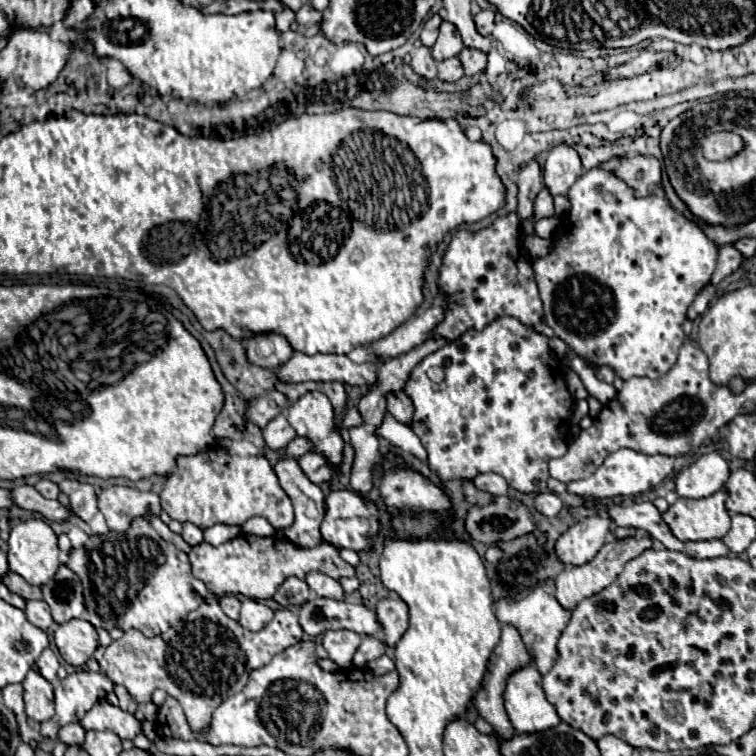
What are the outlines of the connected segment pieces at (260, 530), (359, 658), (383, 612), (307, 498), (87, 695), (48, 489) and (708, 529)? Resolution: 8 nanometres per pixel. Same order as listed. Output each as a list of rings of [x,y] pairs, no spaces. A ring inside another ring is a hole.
[[[260,516],[250,518],[250,520],[242,526],[242,530],[244,530],[246,534],[254,534],[254,536],[274,536],[274,534],[276,534],[276,530],[270,526],[270,522],[264,520],[264,518],[260,518]]]
[[[362,636],[362,644],[360,644],[360,648],[358,648],[358,652],[356,652],[352,662],[356,666],[366,666],[370,660],[380,658],[384,654],[384,648],[386,648],[384,642],[380,642],[378,638],[374,638],[374,636]]]
[[[384,598],[376,606],[376,614],[378,614],[378,622],[384,628],[386,644],[394,646],[402,638],[408,626],[410,616],[406,610],[406,602],[402,602],[402,598]]]
[[[284,454],[276,464],[274,464],[274,472],[280,480],[280,486],[284,488],[284,492],[290,496],[292,504],[294,504],[294,524],[290,528],[284,528],[282,534],[286,540],[294,542],[294,546],[316,546],[322,542],[322,534],[320,534],[320,522],[324,518],[324,494],[322,490],[310,482],[310,478],[306,478],[306,474],[302,474],[302,468],[298,466],[298,462],[294,458],[290,458],[288,454]]]
[[[74,672],[70,676],[66,676],[60,686],[54,690],[54,706],[56,706],[56,714],[48,720],[40,724],[40,744],[38,748],[42,748],[44,752],[52,752],[56,742],[58,742],[58,730],[70,722],[78,722],[84,718],[84,714],[94,706],[94,702],[104,700],[106,694],[110,692],[110,680],[104,672]]]
[[[40,478],[40,480],[34,484],[34,488],[36,488],[44,498],[58,498],[58,494],[60,494],[60,488],[58,488],[52,480],[46,480],[46,478]]]
[[[724,490],[700,500],[678,498],[678,502],[662,514],[662,520],[682,542],[716,540],[730,530],[730,516],[724,500]]]

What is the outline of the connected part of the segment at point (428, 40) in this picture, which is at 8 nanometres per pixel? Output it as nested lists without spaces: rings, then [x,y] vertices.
[[[434,14],[422,28],[422,34],[420,34],[420,40],[424,46],[432,46],[438,38],[438,26],[442,24],[442,18],[438,14]]]

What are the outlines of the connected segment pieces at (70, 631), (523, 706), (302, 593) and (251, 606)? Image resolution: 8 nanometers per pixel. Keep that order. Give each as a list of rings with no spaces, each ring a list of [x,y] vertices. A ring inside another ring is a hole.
[[[72,618],[56,628],[54,642],[66,664],[84,666],[98,648],[98,634],[90,622]]]
[[[526,664],[510,674],[504,690],[504,706],[518,732],[542,732],[560,722],[554,706],[544,696],[534,664]]]
[[[288,578],[286,582],[282,582],[282,586],[278,588],[278,592],[274,594],[274,600],[280,606],[292,606],[292,604],[300,606],[308,598],[310,598],[310,588],[300,578]]]
[[[246,600],[242,604],[238,622],[248,630],[262,630],[272,620],[272,616],[274,616],[274,612],[268,606],[264,606],[256,600]]]

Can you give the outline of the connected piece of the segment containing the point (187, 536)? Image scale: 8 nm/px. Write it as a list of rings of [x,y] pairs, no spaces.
[[[184,524],[184,530],[182,530],[182,538],[190,544],[190,546],[198,546],[204,542],[204,536],[202,536],[202,530],[194,524]]]

